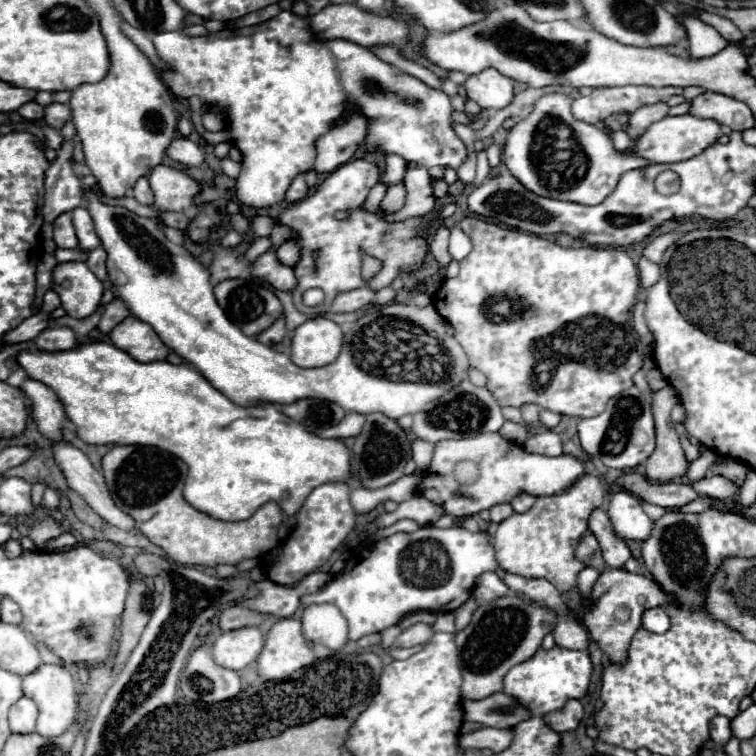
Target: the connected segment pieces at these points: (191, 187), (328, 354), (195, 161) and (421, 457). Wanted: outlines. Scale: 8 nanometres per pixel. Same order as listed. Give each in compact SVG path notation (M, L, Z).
M156 165L148 175L150 187L156 195L154 209L158 211L186 211L196 205L200 183L184 171Z
M314 317L296 327L292 337L292 361L298 367L324 367L342 349L342 329L328 317Z
M180 135L172 139L172 143L168 145L166 153L168 153L174 161L178 161L178 163L182 163L182 165L188 165L188 167L200 165L200 163L204 161L204 149L202 149L198 143L190 141L188 137L180 137Z
M414 439L414 441L410 443L410 447L412 447L412 459L416 461L418 469L424 471L424 469L428 467L430 459L432 459L432 447L434 447L434 445L428 443L428 441L422 441L422 439Z

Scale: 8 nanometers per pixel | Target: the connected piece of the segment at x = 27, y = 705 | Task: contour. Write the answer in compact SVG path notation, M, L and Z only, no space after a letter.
M20 697L12 707L10 707L10 731L12 733L32 733L34 725L36 725L36 717L38 717L38 709L36 703L28 697Z

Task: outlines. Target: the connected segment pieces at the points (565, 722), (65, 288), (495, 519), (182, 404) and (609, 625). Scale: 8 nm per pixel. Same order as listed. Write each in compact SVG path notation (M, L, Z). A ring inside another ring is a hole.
M568 699L562 709L542 715L542 719L544 719L544 723L546 723L550 729L562 733L562 731L572 731L572 729L576 729L576 727L578 727L578 721L582 719L582 713L584 713L584 711L582 711L580 701Z
M84 261L58 263L52 271L52 289L58 293L62 309L76 319L96 311L104 291Z
M496 505L490 509L490 521L492 523L502 523L504 519L508 519L512 515L512 507L510 505Z
M106 341L76 345L68 351L20 351L18 363L30 379L42 381L64 405L66 417L74 423L76 435L94 445L148 445L160 447L188 465L184 499L192 507L224 521L248 519L268 501L280 503L286 515L298 513L310 491L328 481L350 479L350 451L338 439L312 435L296 421L288 419L276 405L240 407L210 385L198 369L188 363L172 365L168 361L140 363L126 351Z
M606 569L600 573L598 581L592 587L590 607L584 605L582 625L590 631L592 639L610 657L612 663L624 663L628 643L632 641L632 635L642 627L642 613L650 607L658 607L664 603L672 603L672 599L664 595L660 587L656 587L656 581L650 575L628 573L624 569Z

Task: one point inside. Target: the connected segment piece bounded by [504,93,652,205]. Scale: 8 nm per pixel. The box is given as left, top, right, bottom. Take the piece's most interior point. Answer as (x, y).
(566, 159)

